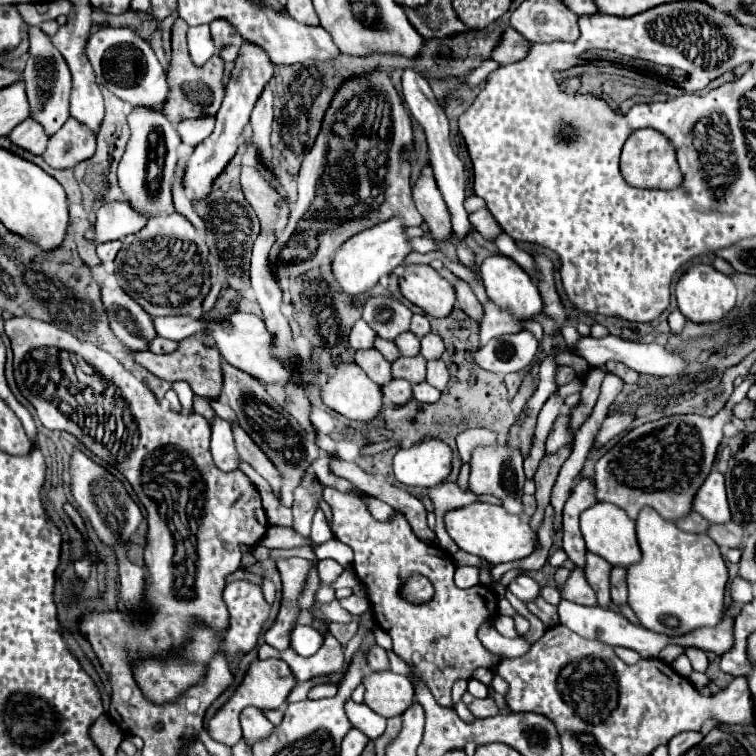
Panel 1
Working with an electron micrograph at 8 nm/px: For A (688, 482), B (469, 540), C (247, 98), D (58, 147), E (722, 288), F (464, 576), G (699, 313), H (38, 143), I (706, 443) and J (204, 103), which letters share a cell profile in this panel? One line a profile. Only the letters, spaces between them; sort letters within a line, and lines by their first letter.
A I
B
C
D
E G
F
H
J

